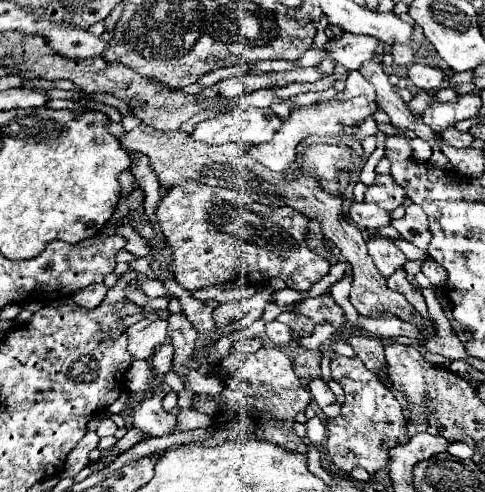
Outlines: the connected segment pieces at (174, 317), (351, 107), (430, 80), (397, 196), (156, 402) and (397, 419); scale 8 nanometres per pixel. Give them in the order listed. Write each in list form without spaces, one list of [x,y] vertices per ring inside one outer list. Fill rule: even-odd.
[[[170,314],[168,336],[170,336],[170,344],[174,346],[174,366],[172,366],[172,370],[180,378],[184,378],[184,374],[188,372],[184,362],[188,358],[192,358],[192,354],[194,354],[194,342],[196,342],[198,332],[184,314]]]
[[[358,96],[358,98],[354,98],[352,102],[328,102],[328,104],[316,104],[316,106],[308,106],[308,108],[294,110],[292,116],[282,122],[282,126],[280,126],[280,130],[274,134],[274,138],[272,138],[270,142],[266,142],[266,144],[256,146],[256,150],[252,150],[252,156],[254,156],[256,160],[260,160],[266,168],[270,168],[270,170],[274,170],[274,172],[282,172],[284,168],[288,168],[290,162],[294,162],[294,158],[296,158],[296,146],[302,144],[308,136],[312,136],[312,134],[316,134],[316,136],[330,136],[330,138],[342,136],[342,138],[354,140],[352,136],[344,134],[342,124],[358,126],[358,124],[362,124],[362,120],[364,120],[368,114],[374,114],[376,110],[378,110],[378,104],[376,104],[376,102],[368,104],[364,96]]]
[[[412,64],[408,68],[408,78],[420,90],[438,90],[442,88],[446,74],[440,68],[432,68],[426,64]]]
[[[390,174],[386,176],[386,184],[374,184],[366,190],[366,202],[374,202],[388,212],[402,206],[406,202],[406,198],[408,196],[406,196],[404,188],[398,186]]]
[[[152,392],[134,408],[134,428],[152,436],[166,436],[174,430],[174,416],[160,408],[162,398],[164,392]]]
[[[334,358],[332,360],[332,378],[344,388],[346,400],[336,418],[330,418],[326,424],[326,450],[332,462],[350,472],[360,466],[370,474],[384,470],[390,456],[388,450],[394,444],[402,444],[408,440],[406,420],[402,418],[402,408],[388,386],[384,386],[364,364],[360,358]]]

